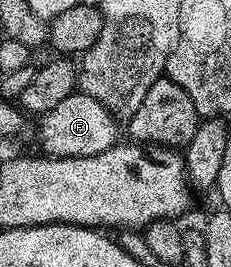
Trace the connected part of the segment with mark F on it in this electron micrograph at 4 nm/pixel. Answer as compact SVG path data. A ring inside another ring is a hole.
M77 92L66 96L62 104L50 108L50 112L39 115L40 146L45 155L54 158L85 158L98 156L98 152L106 152L117 145L117 119L94 96Z

